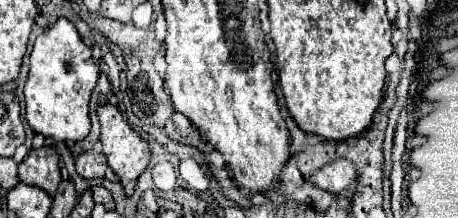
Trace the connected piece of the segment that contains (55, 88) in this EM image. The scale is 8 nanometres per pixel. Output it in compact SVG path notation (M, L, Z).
M60 17L36 37L30 53L30 73L24 87L28 125L54 141L82 141L90 133L88 103L98 75L100 67L92 57L92 49L82 41L76 27Z

